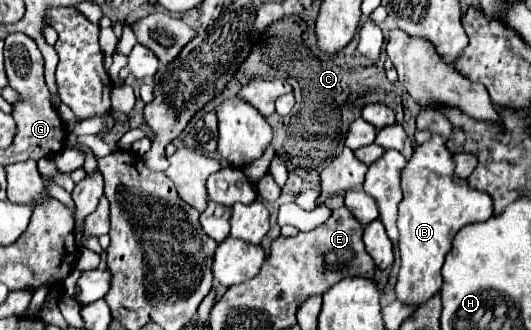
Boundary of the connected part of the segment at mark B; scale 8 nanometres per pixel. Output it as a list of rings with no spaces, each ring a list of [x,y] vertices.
[[[431,135],[429,141],[415,147],[411,159],[401,171],[401,187],[403,201],[399,203],[397,219],[401,233],[401,271],[395,293],[399,301],[417,307],[441,289],[441,267],[455,233],[469,223],[487,221],[493,215],[493,201],[487,193],[471,189],[467,183],[459,183],[453,153],[445,147],[445,139],[441,135]]]

